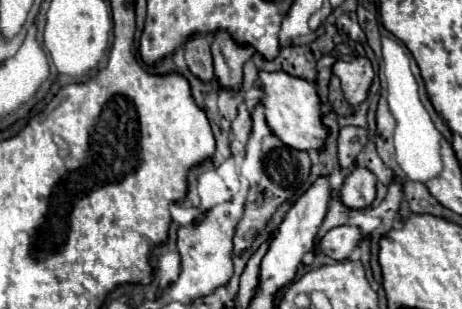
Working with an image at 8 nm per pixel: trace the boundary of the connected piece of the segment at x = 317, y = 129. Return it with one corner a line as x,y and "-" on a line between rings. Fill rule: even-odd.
260,72
260,82
264,84
264,108
266,108
266,120
272,132
290,148
294,150
322,150
328,138
328,128
322,124
322,112
320,112
320,98
316,94
316,86
294,78
286,72

